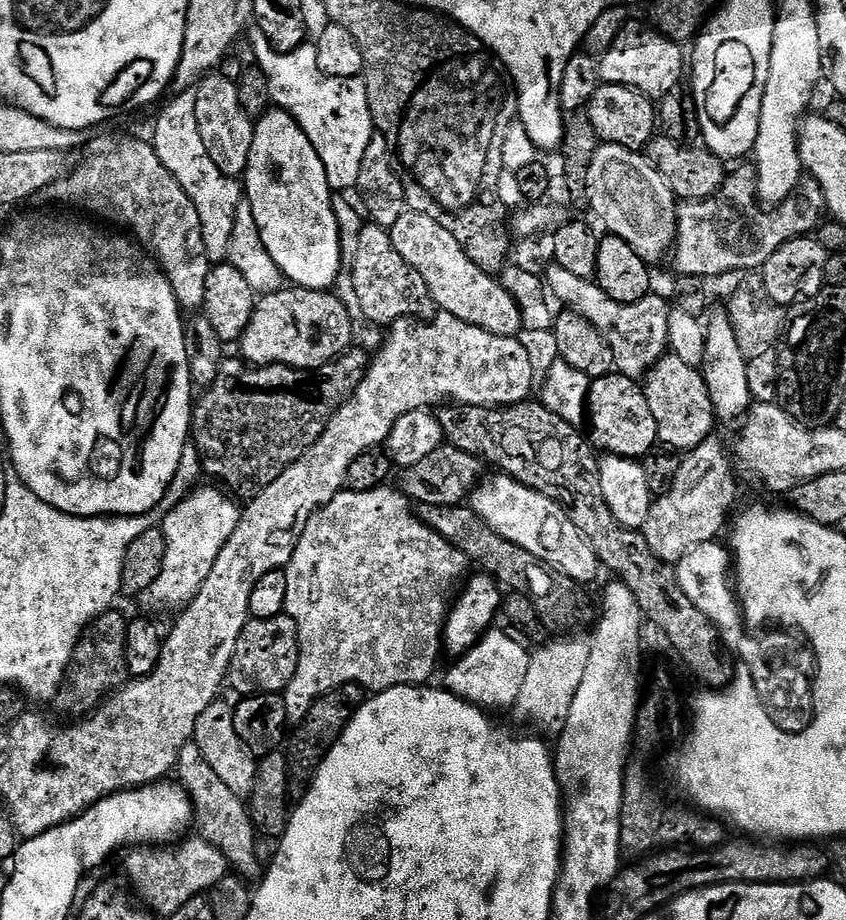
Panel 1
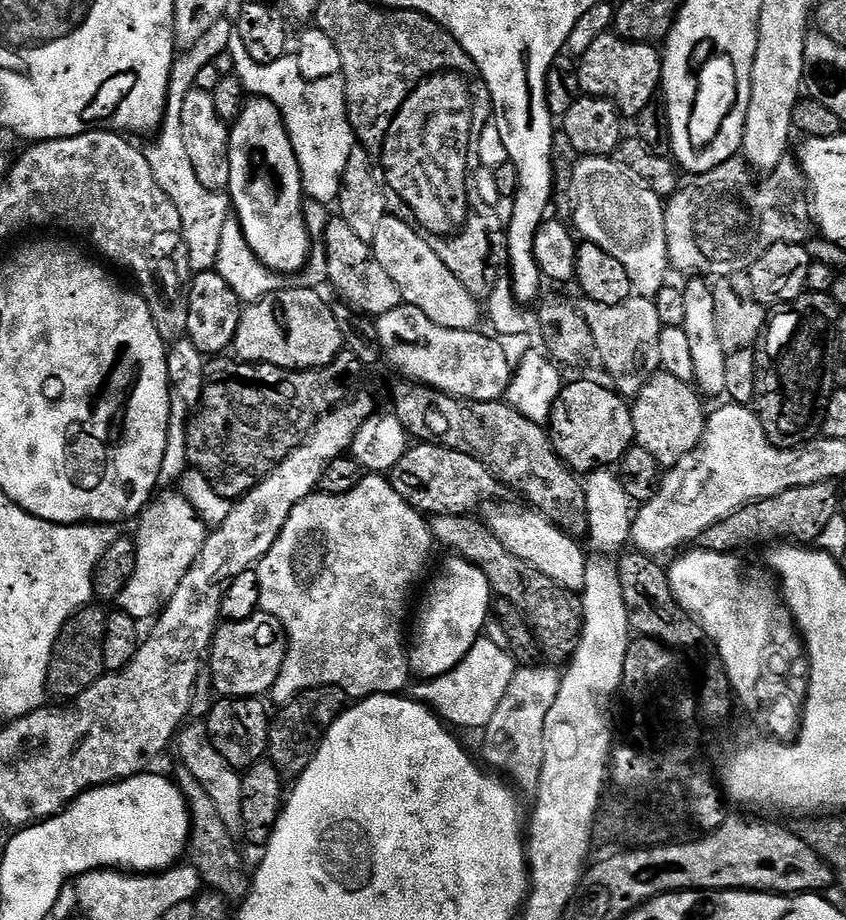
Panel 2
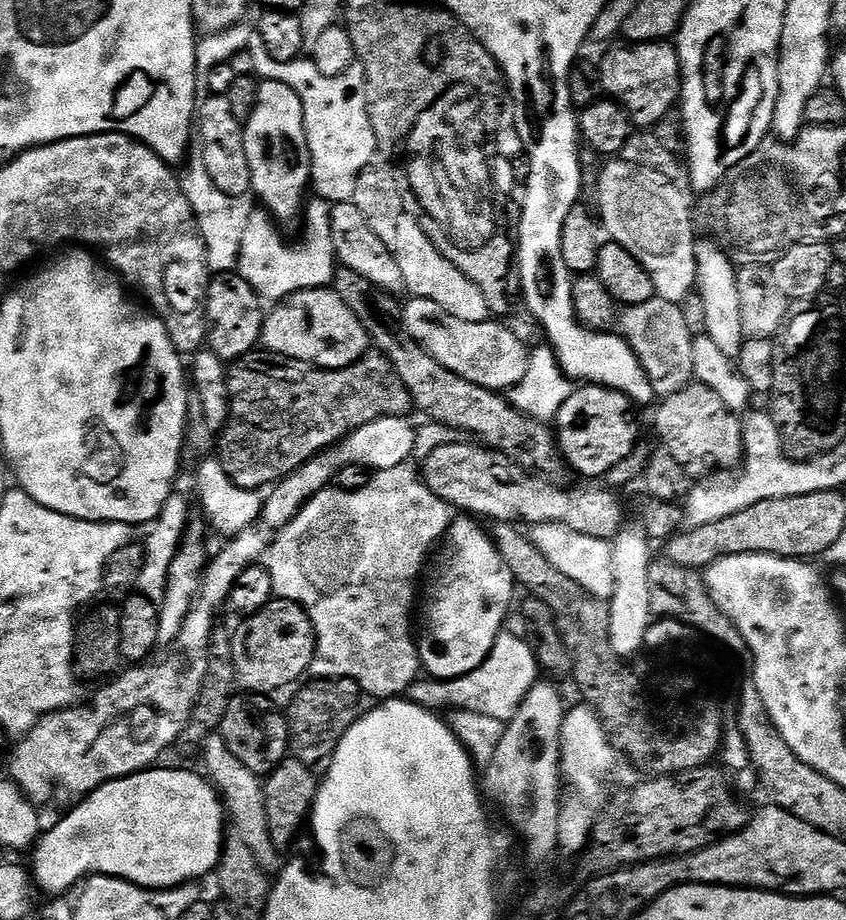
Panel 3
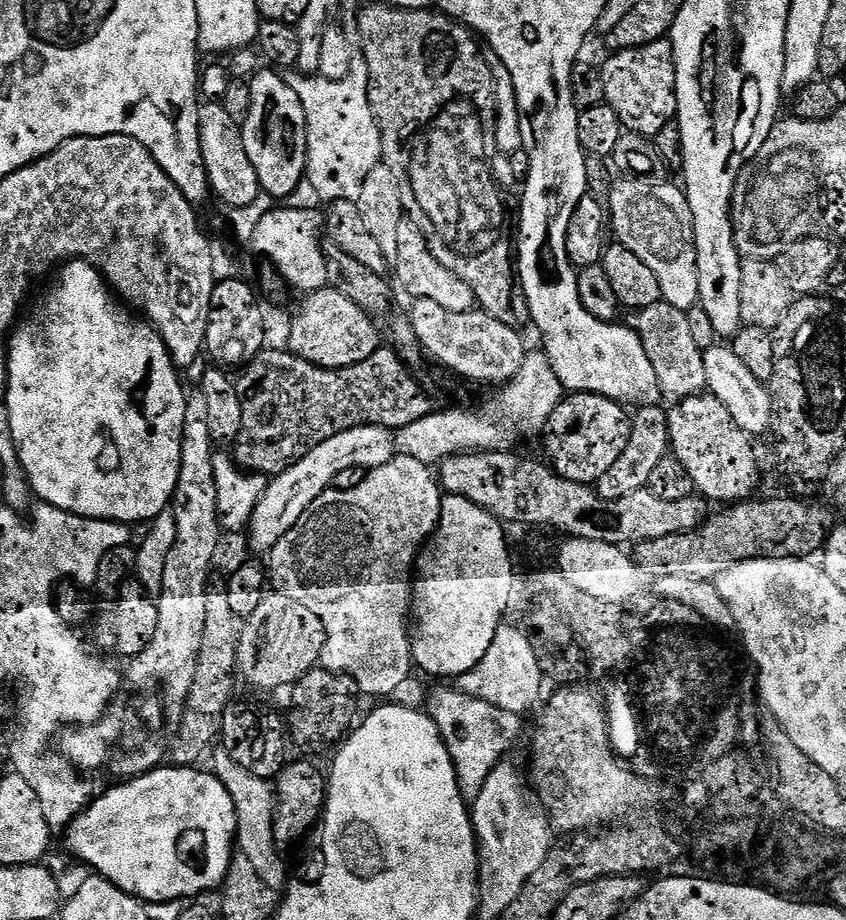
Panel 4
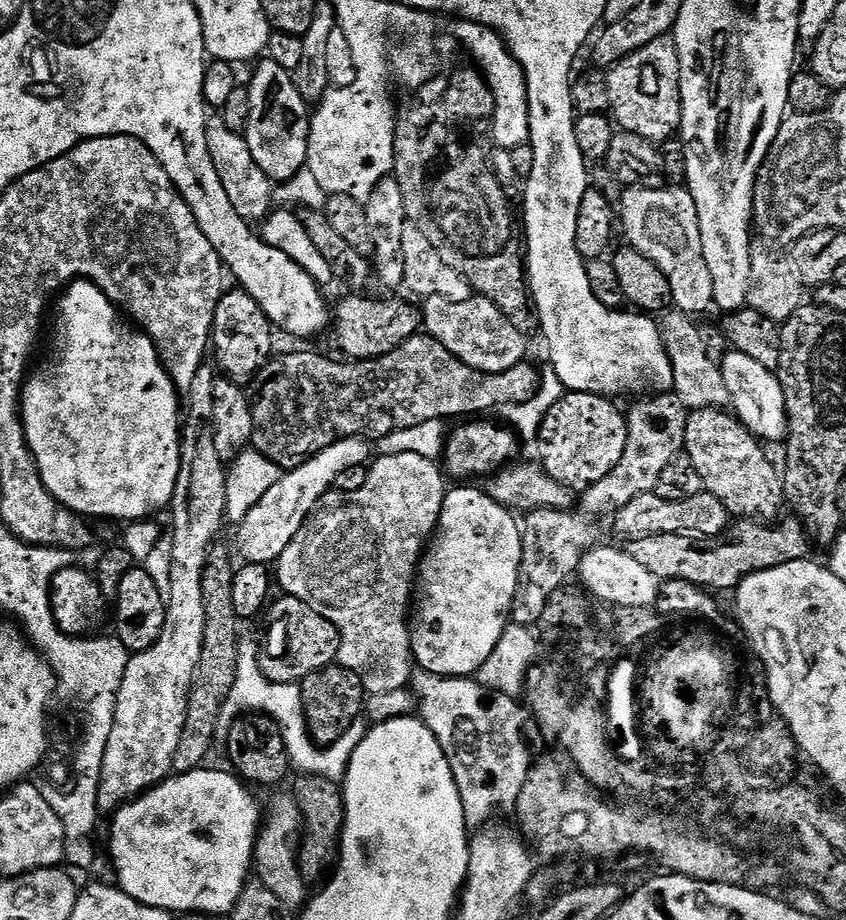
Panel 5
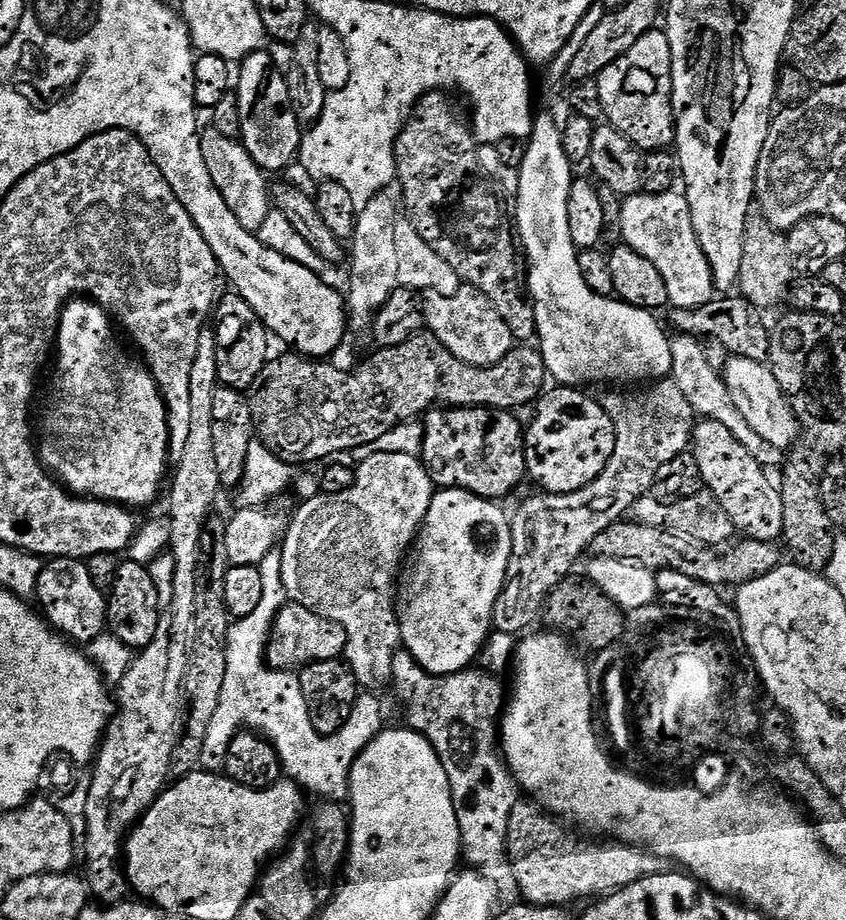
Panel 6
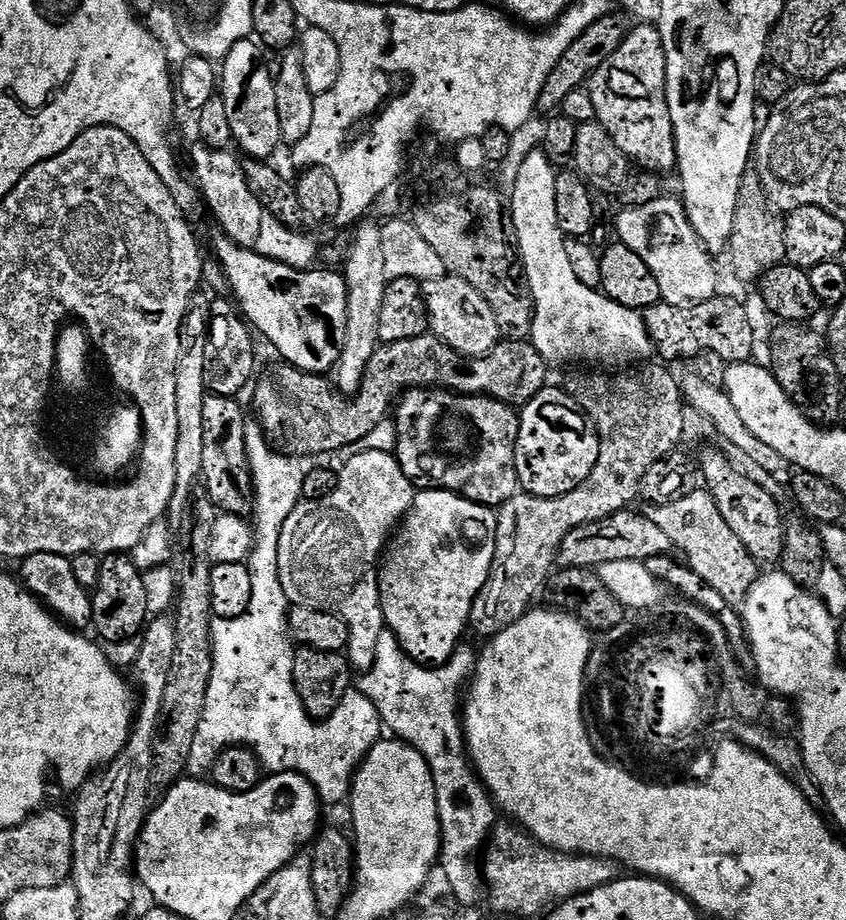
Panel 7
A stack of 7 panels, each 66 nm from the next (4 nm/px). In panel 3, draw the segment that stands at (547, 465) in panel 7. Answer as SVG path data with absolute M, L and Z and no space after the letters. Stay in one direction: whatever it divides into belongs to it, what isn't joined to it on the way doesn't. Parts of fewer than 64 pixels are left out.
M597 386L577 387L562 403L554 419L554 435L558 451L563 463L568 464L580 476L598 476L604 478L612 467L618 466L623 459L637 451L636 439L640 436L640 428L636 425L636 412L631 400L612 388Z

